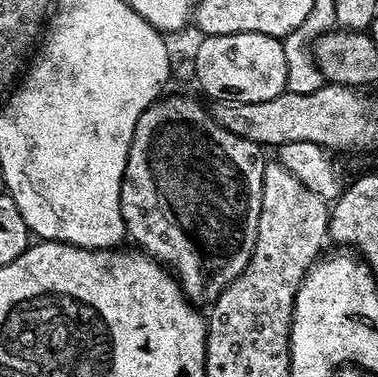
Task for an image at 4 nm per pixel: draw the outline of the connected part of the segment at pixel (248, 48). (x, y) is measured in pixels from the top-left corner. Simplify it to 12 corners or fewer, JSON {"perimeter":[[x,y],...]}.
{"perimeter":[[203,36],[204,97],[269,102],[287,91],[280,37]]}

